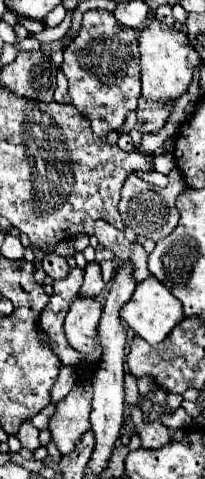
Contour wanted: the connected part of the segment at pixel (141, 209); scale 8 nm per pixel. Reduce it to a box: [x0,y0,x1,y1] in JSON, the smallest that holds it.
[120,168,186,242]

